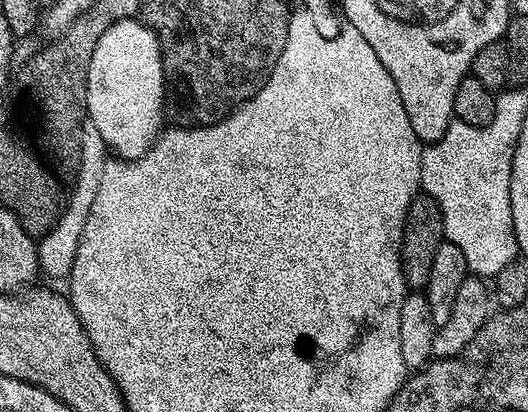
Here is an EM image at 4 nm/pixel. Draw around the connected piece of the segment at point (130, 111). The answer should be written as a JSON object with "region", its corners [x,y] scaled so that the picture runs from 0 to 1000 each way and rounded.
{"region":[[[241,41],[193,75],[170,143],[163,260],[163,284],[178,294],[222,383],[250,391],[269,379],[303,330],[314,303],[314,209],[303,97],[271,49]]]}

